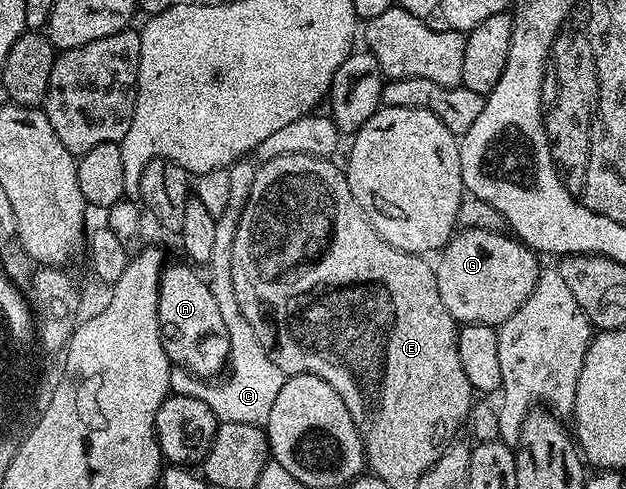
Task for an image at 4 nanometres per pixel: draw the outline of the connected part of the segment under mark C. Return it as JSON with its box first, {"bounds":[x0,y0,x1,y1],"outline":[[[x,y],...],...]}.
{"bounds":[170,158,286,426],"outline":[[[242,158],[235,162],[228,169],[230,175],[230,190],[228,205],[224,212],[216,217],[215,245],[212,248],[212,257],[206,264],[206,270],[209,271],[207,283],[212,291],[212,297],[216,298],[216,305],[220,308],[220,313],[224,316],[224,323],[229,331],[229,351],[230,361],[228,372],[225,377],[213,380],[200,379],[189,374],[182,368],[173,368],[170,372],[170,389],[173,394],[196,397],[197,400],[204,401],[213,413],[219,419],[219,422],[234,424],[256,424],[261,426],[265,424],[268,414],[272,411],[273,402],[276,401],[277,394],[283,388],[283,381],[286,378],[278,365],[273,364],[272,359],[264,352],[264,347],[256,338],[256,333],[252,329],[250,322],[245,320],[244,313],[237,304],[236,293],[232,286],[232,244],[236,237],[236,229],[239,227],[240,217],[246,208],[248,197],[251,196],[252,184],[255,180],[257,164],[250,162],[249,158]]]}

